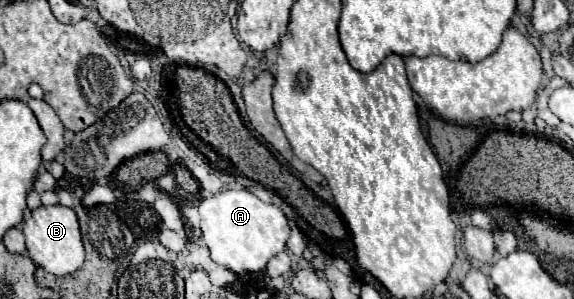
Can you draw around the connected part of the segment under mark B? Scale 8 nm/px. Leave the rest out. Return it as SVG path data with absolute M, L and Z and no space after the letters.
M40 206L30 212L30 216L24 220L22 228L26 236L26 248L30 258L36 266L44 268L46 272L54 276L68 276L74 274L84 264L84 244L82 234L78 226L78 216L72 208L66 206Z

